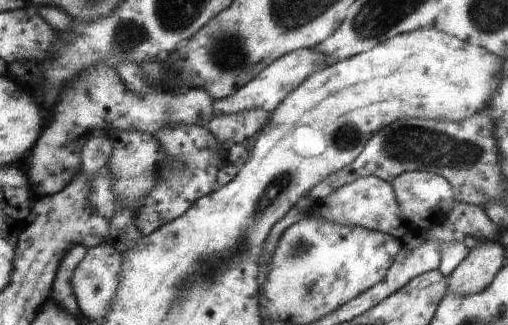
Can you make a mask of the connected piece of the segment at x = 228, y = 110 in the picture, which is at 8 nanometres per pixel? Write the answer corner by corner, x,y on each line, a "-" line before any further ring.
298,49
297,52
288,53
279,60
275,60
273,64
267,67
259,76
254,77
253,81
244,85
238,92
232,93
224,99
216,99
213,101
213,111
215,115
236,116
244,115
245,112
252,109
262,109
269,114
276,110
280,105
280,101
292,91
296,89
304,79
308,79
313,72
320,71
325,67
324,55
310,49

